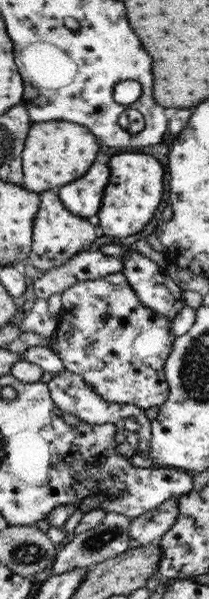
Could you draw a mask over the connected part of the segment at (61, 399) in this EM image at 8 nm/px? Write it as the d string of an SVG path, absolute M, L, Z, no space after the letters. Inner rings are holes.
M64 370L60 375L55 375L47 383L49 391L52 393L54 404L63 411L68 411L74 414L76 418L80 418L82 422L90 423L91 425L102 425L106 423L121 424L124 418L135 418L139 424L139 452L147 454L150 452L150 443L153 439L152 422L146 417L144 409L138 408L133 404L118 404L110 403L102 400L102 397L92 388L79 374Z

